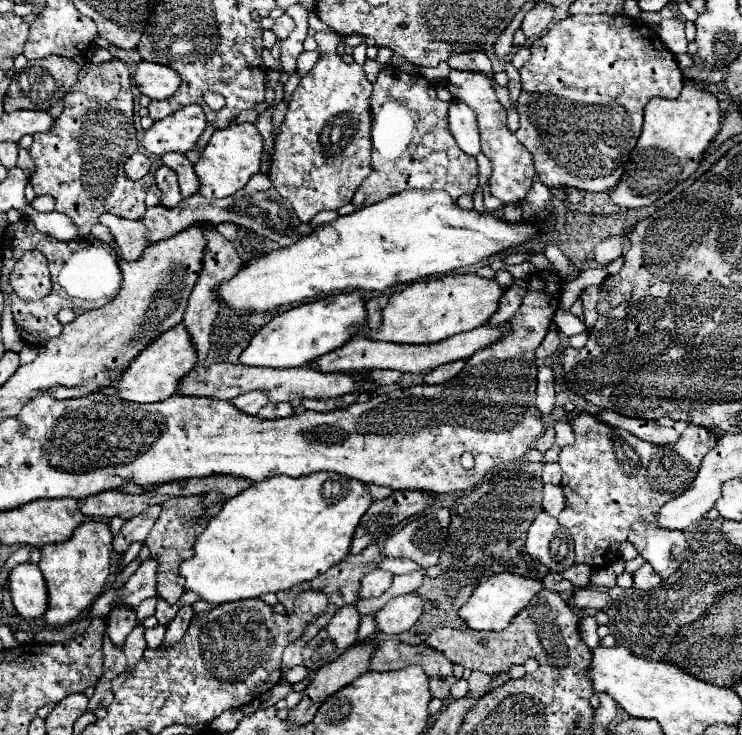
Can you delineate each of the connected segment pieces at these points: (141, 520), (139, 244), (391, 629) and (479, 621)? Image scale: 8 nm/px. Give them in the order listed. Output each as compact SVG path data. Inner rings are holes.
M160 505L148 507L148 511L144 511L144 515L136 515L132 519L128 519L124 523L124 527L120 529L120 533L114 537L116 555L124 555L134 541L142 543L148 537L148 531L152 529L158 515L160 515Z
M114 217L112 221L108 221L108 227L114 235L114 247L120 251L122 259L126 261L140 259L144 249L152 245L146 239L146 227L140 221L128 221L128 219Z
M408 593L408 595L400 595L390 599L376 615L376 623L378 629L382 633L388 635L400 635L404 631L408 631L410 627L414 627L414 623L418 621L418 617L422 615L424 603L420 599L418 593Z
M500 573L494 575L486 581L482 581L472 597L468 599L468 603L462 605L460 609L460 617L464 619L464 623L470 629L478 629L478 631L502 631L510 625L510 621L530 603L530 599L544 589L542 581L534 581L516 573Z

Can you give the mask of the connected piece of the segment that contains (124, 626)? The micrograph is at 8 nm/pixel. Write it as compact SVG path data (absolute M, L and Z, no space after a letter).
M118 607L112 611L110 619L108 619L108 637L112 641L114 647L122 649L126 643L128 633L132 631L132 627L136 625L136 613L126 609L126 607Z

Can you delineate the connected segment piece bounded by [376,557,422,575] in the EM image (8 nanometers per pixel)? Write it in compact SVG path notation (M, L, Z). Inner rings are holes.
M382 557L382 561L380 561L376 567L384 569L384 571L388 571L388 573L392 573L392 575L408 573L412 567L422 569L422 567L418 567L418 565L416 565L414 561L410 561L410 559L388 559L388 557Z

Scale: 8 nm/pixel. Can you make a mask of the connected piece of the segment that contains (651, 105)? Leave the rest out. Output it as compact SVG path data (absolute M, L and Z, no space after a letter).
M690 79L680 97L672 101L662 97L648 101L644 109L644 129L628 161L628 171L624 171L624 179L620 179L618 187L610 193L610 199L618 207L646 207L672 191L680 181L686 181L698 169L702 153L720 131L720 107L716 95L696 89L692 83L694 79Z

